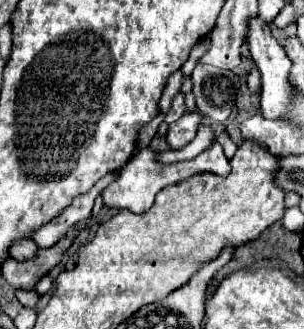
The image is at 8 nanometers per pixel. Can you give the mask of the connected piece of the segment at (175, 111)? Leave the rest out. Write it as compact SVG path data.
M178 92L178 94L174 96L174 100L172 100L172 106L170 106L168 114L166 114L166 122L168 122L168 124L172 124L172 122L176 122L180 116L184 116L184 114L186 114L184 94L182 94L182 92Z

